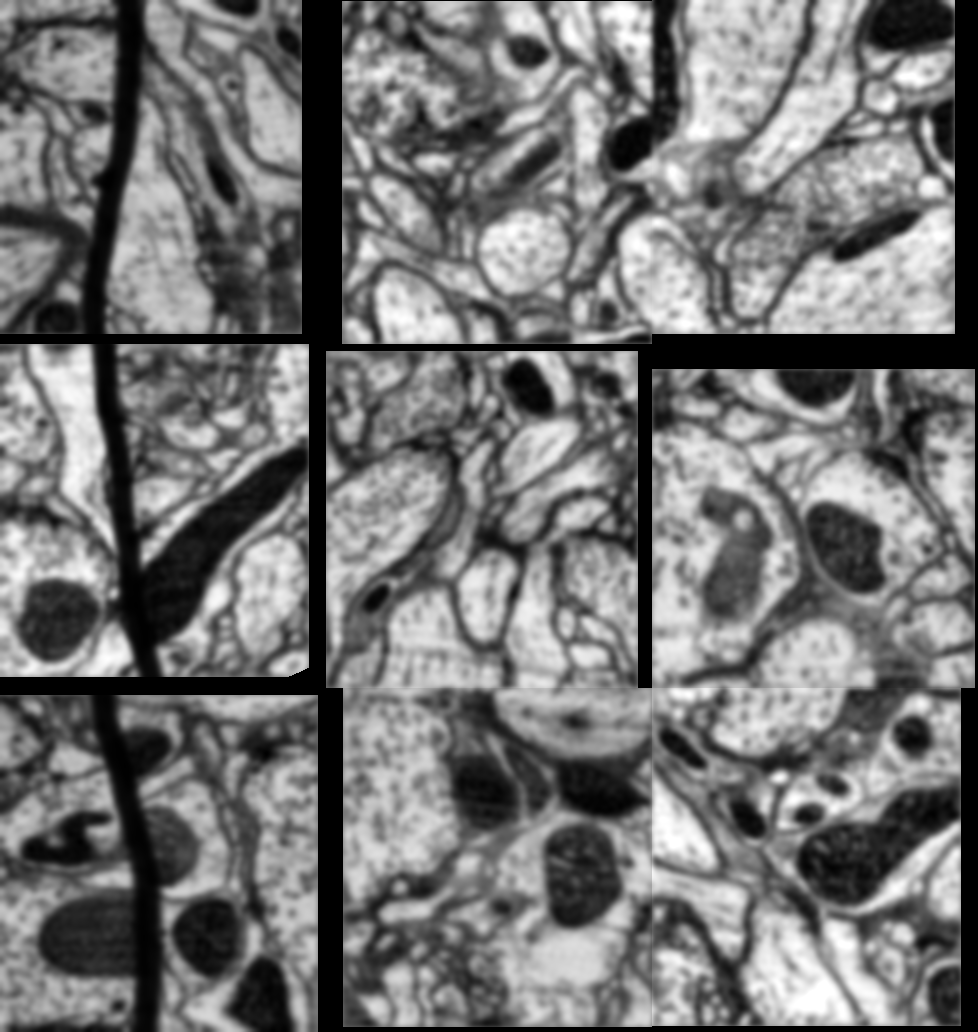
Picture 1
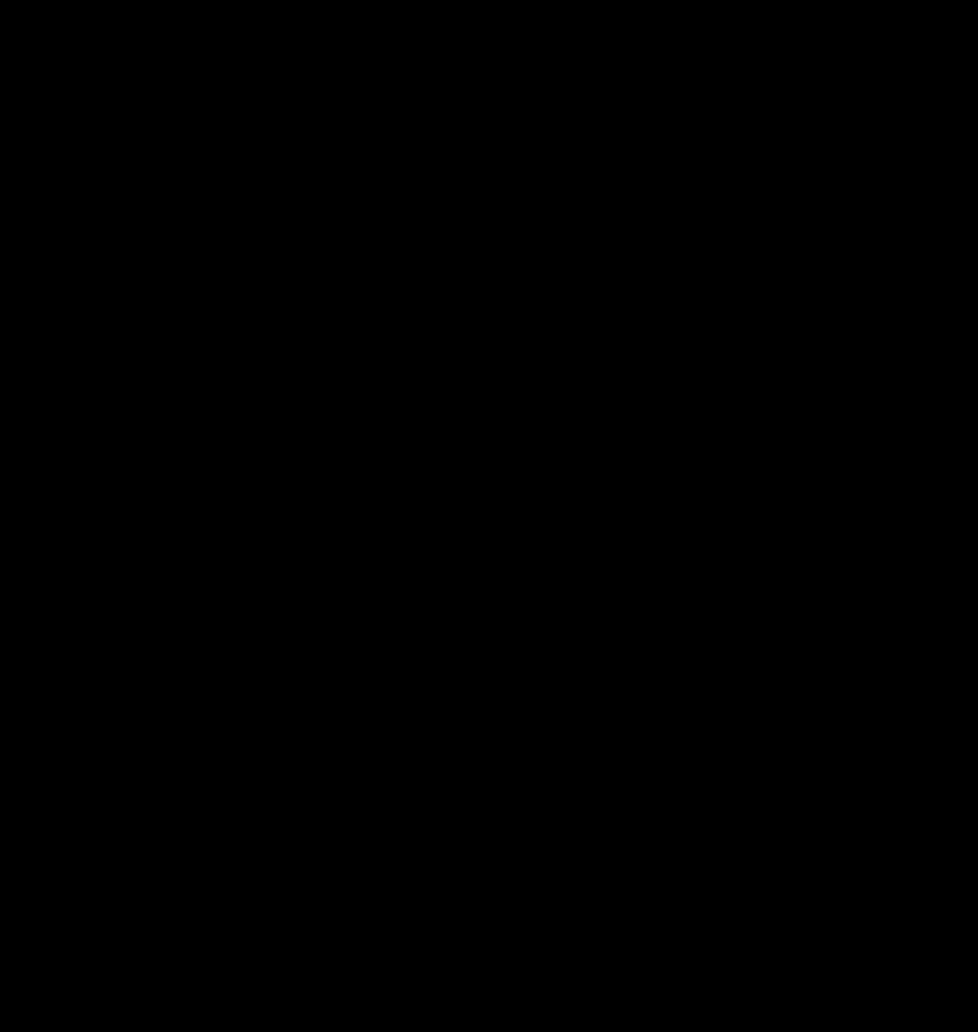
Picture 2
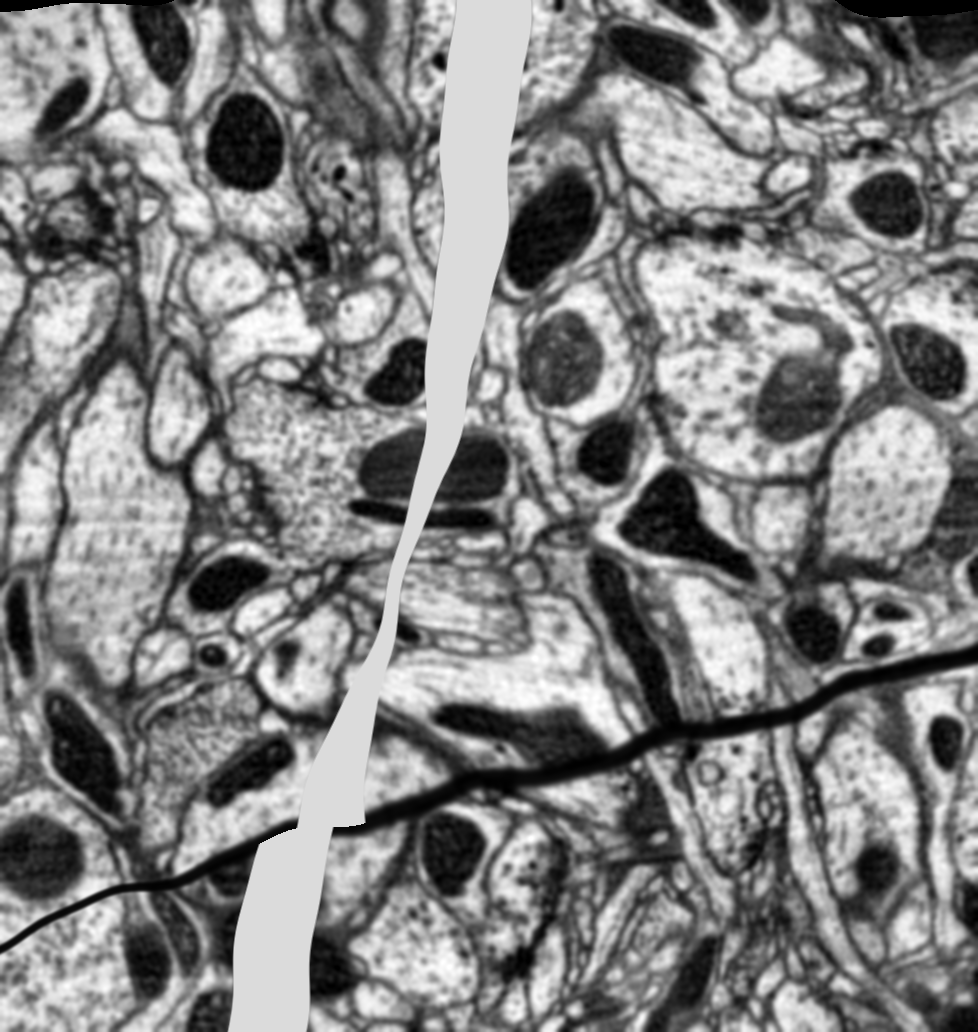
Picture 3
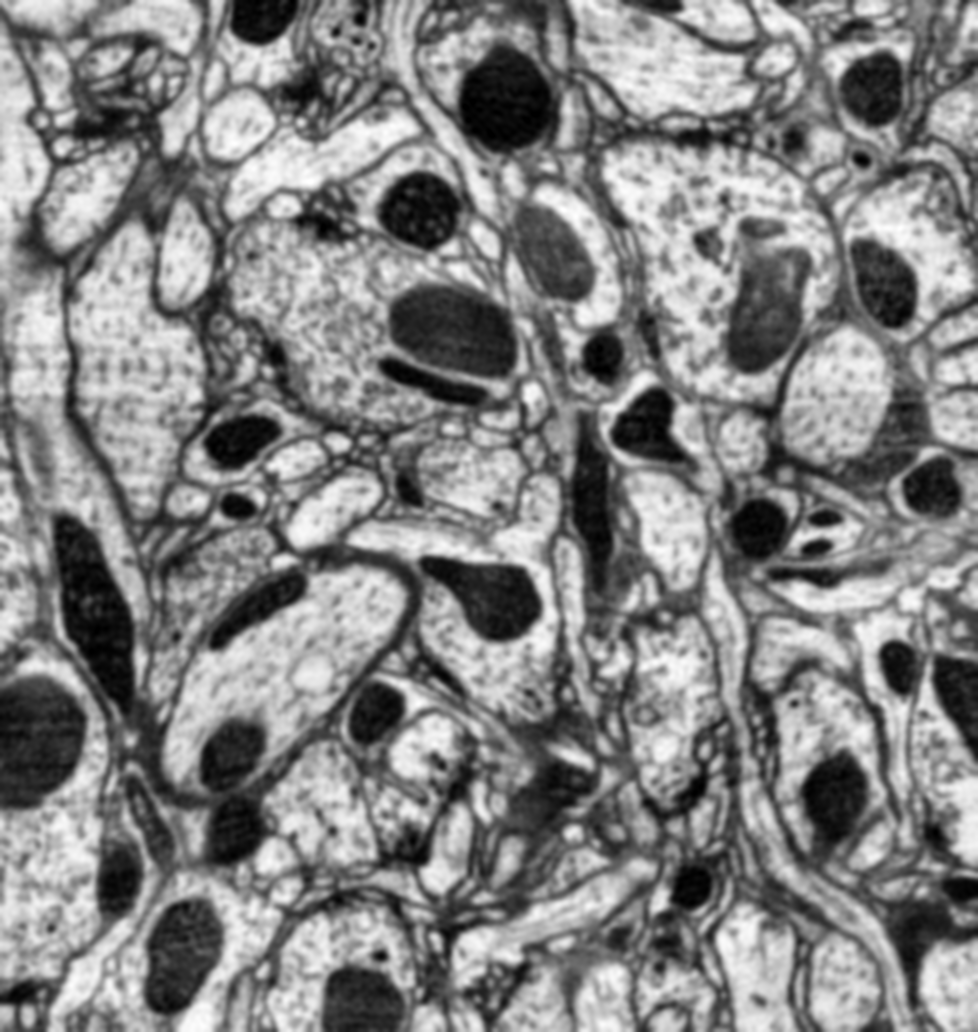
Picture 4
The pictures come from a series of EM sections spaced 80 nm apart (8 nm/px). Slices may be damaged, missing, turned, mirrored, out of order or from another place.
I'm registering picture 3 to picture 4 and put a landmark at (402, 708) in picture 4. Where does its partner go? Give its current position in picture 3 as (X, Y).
(481, 839)

